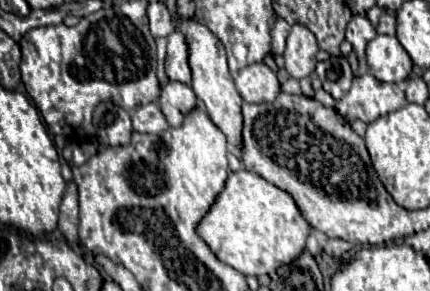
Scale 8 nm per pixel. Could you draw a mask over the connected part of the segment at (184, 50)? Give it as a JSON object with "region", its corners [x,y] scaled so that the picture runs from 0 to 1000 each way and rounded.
{"region":[[[400,110],[391,124],[386,254],[395,275],[419,275],[428,289],[447,282],[447,241],[437,227],[437,144],[423,110]]]}

